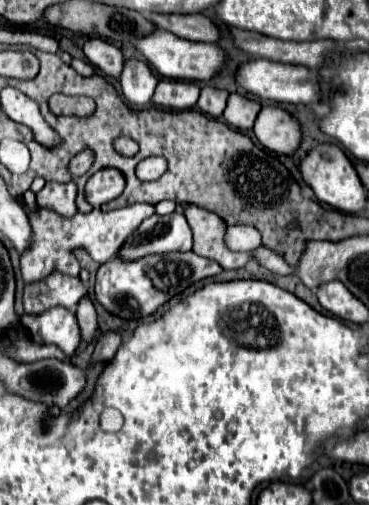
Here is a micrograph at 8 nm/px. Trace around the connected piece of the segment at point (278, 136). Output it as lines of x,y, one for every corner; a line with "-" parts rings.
264,106
260,110
254,134
264,148
276,154
292,154
302,142
300,122
280,106

